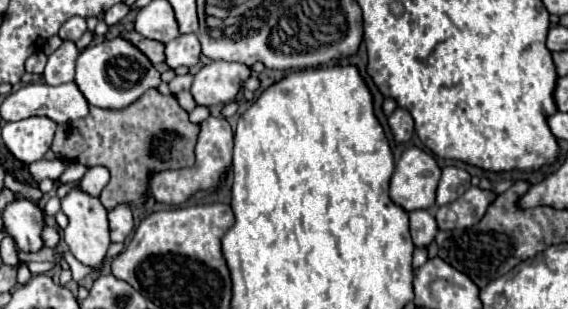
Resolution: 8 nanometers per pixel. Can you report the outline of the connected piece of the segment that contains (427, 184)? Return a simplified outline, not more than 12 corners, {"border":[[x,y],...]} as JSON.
{"border":[[409,147],[391,177],[389,197],[405,211],[435,205],[441,169]]}

